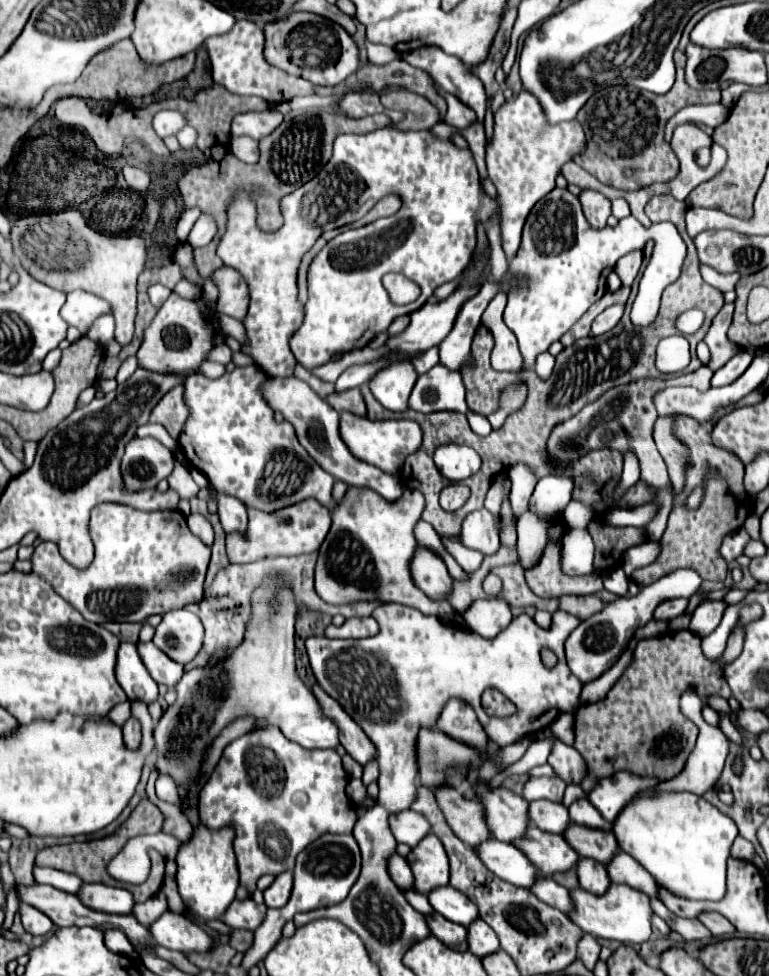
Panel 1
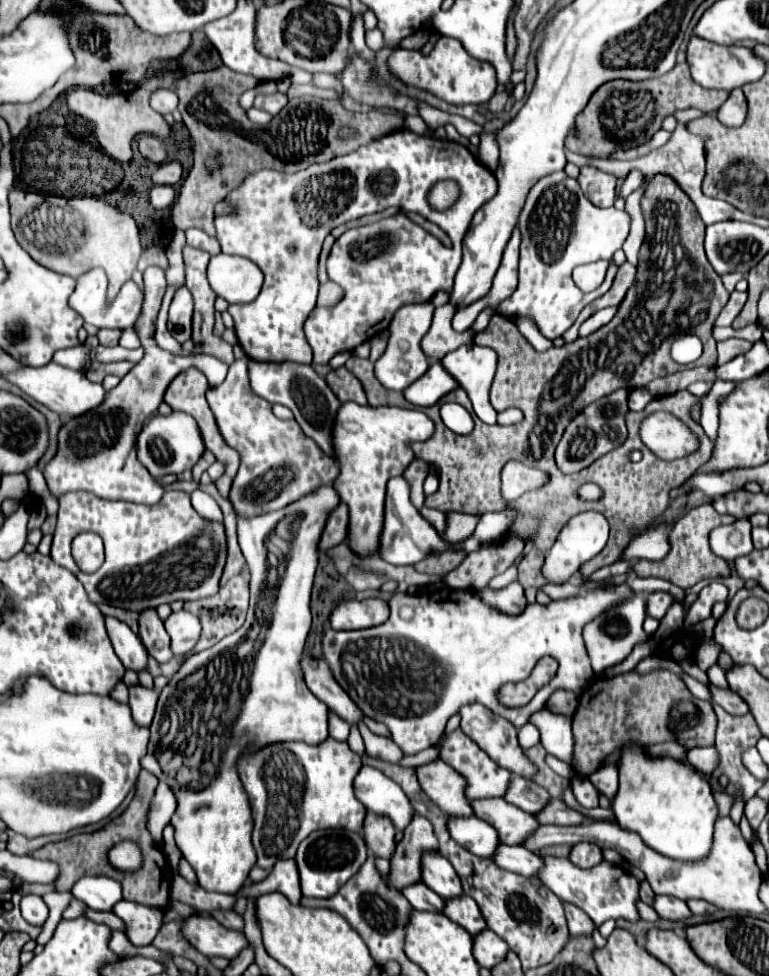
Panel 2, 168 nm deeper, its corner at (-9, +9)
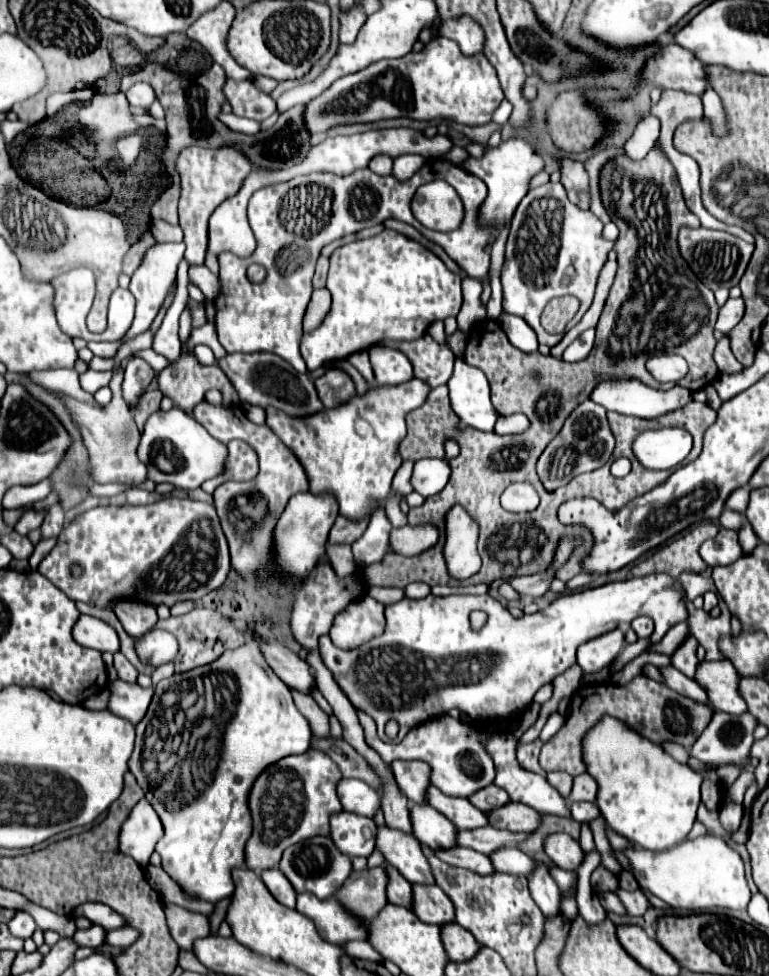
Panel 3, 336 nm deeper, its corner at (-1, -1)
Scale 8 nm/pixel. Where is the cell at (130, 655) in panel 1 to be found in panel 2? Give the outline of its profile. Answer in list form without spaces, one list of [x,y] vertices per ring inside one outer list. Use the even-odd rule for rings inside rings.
[[[105,617],[105,629],[117,657],[127,669],[133,669],[133,671],[147,669],[147,651],[141,639],[123,621],[115,617]]]

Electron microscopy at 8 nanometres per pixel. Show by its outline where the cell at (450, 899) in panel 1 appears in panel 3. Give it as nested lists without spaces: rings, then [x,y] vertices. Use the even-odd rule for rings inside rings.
[[[379,827],[377,847],[385,855],[387,863],[393,865],[409,883],[417,885],[435,885],[433,871],[425,859],[419,841],[413,835],[399,833],[395,829]]]

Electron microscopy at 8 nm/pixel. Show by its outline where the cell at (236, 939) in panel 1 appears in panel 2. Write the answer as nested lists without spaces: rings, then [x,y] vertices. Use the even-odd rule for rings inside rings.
[[[211,911],[211,917],[229,929],[243,931],[243,919],[235,911]]]

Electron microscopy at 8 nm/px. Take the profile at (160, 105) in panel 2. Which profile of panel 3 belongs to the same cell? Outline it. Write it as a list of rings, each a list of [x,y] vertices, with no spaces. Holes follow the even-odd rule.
[[[135,83],[125,95],[127,95],[127,101],[139,109],[149,109],[153,105],[153,101],[157,99],[153,87],[147,83]]]

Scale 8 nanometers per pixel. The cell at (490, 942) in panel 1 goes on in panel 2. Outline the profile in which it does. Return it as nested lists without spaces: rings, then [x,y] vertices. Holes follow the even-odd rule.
[[[467,895],[447,899],[443,915],[449,917],[453,923],[461,925],[463,929],[467,929],[471,935],[477,935],[477,931],[483,931],[487,927],[485,919],[481,919],[481,911],[477,903]]]

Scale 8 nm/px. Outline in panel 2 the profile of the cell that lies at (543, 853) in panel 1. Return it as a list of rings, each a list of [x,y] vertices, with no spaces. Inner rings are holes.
[[[473,799],[471,809],[479,819],[485,819],[499,835],[501,843],[521,845],[523,839],[537,829],[537,819],[503,799]]]

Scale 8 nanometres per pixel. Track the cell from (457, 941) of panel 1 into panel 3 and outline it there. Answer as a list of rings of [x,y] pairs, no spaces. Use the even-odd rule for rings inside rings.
[[[389,865],[387,869],[389,873],[389,885],[387,885],[387,899],[393,905],[405,907],[405,909],[413,909],[413,893],[411,893],[411,883],[405,881],[405,877],[401,877],[401,873]]]

